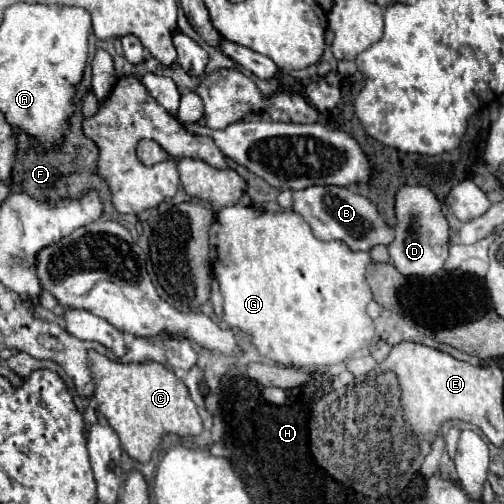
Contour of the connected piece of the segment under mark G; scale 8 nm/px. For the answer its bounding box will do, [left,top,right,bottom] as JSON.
[210,205,372,367]

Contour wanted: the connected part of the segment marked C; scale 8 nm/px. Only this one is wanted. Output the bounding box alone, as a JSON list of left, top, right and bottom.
[90,351,202,463]

